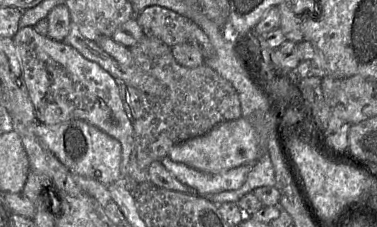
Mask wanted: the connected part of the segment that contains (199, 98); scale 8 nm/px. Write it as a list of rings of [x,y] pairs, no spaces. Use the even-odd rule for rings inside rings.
[[[147,36],[130,50],[140,68],[167,88],[167,97],[155,97],[124,83],[120,85],[120,95],[131,110],[134,128],[134,147],[126,178],[130,185],[139,185],[148,181],[149,166],[168,156],[174,145],[201,136],[220,122],[236,120],[242,117],[242,111],[235,88],[208,65],[182,66],[175,60],[169,45]]]

